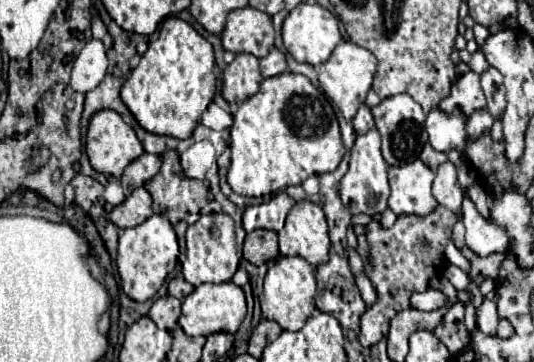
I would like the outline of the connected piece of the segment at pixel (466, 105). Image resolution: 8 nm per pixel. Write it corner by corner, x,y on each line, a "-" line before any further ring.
468,72
460,76
450,90
450,96
446,96
440,104
438,110
452,114
454,110
460,110
464,120
468,120
476,110
486,110
486,98
480,86
480,76
476,72

